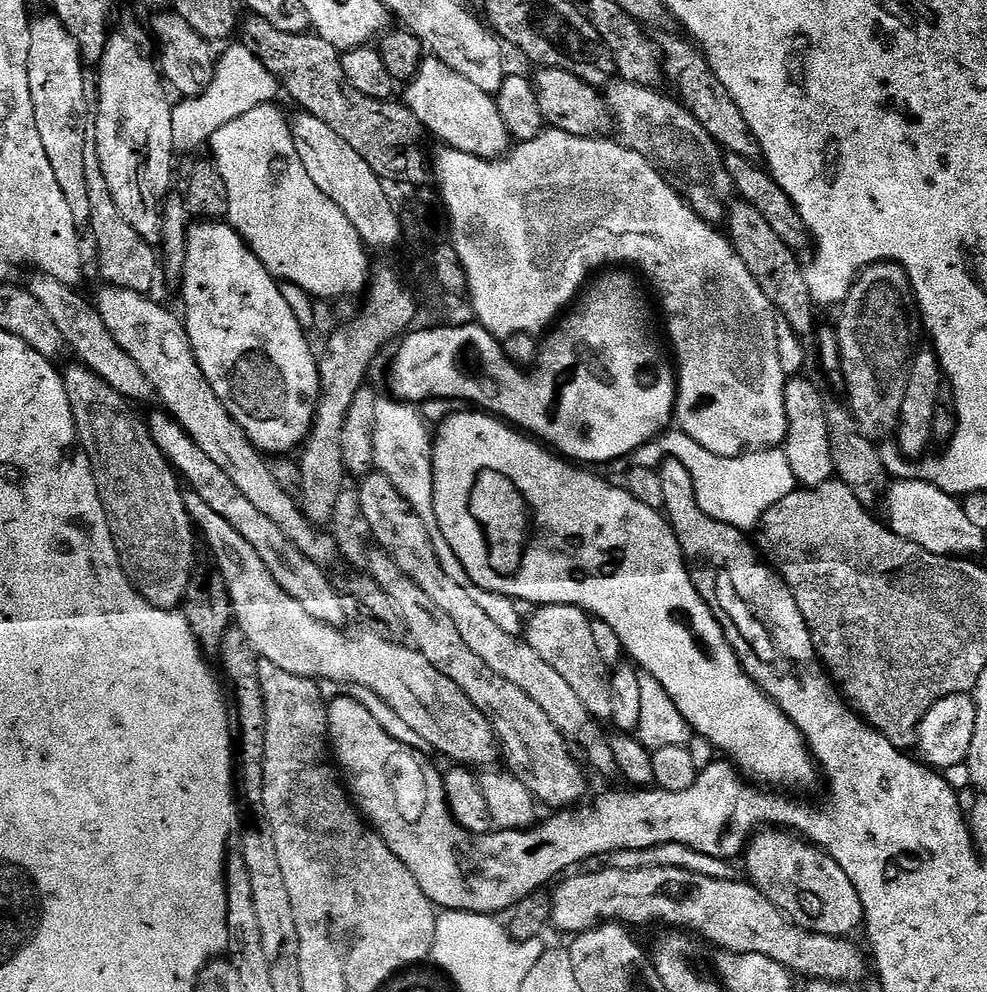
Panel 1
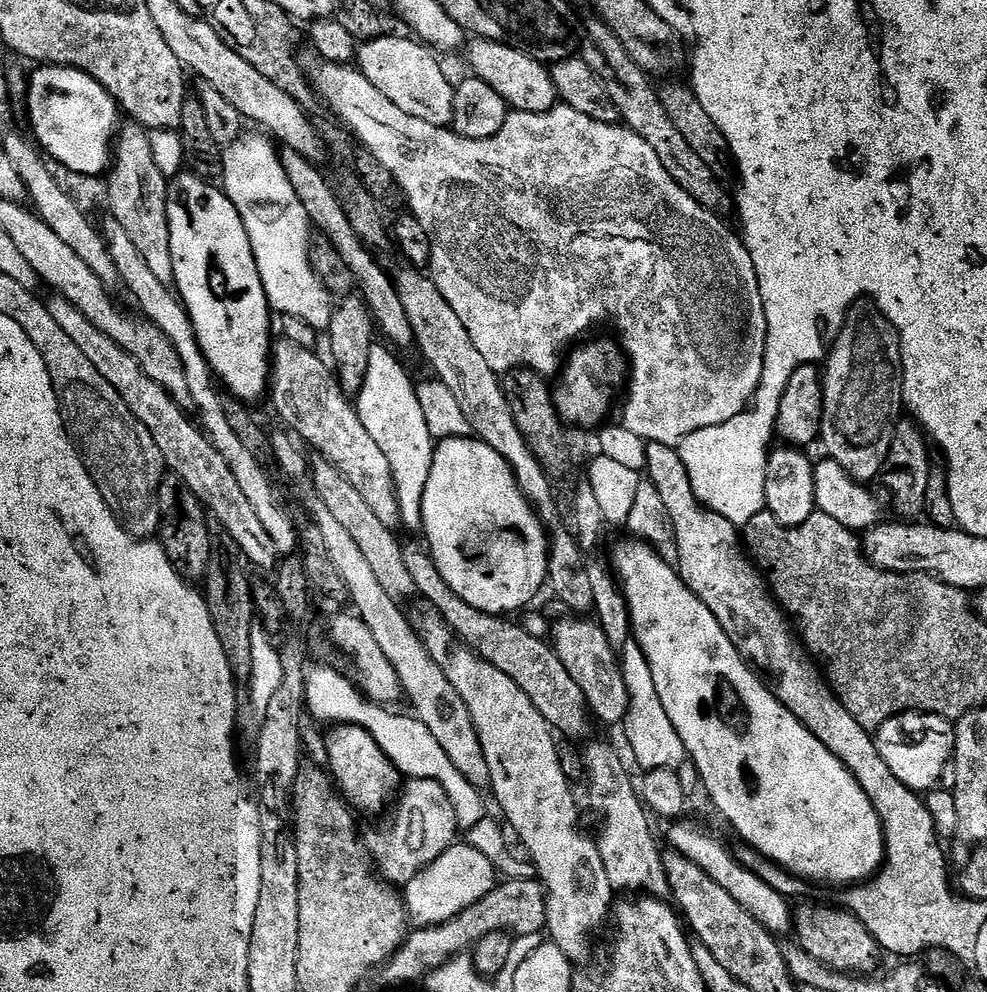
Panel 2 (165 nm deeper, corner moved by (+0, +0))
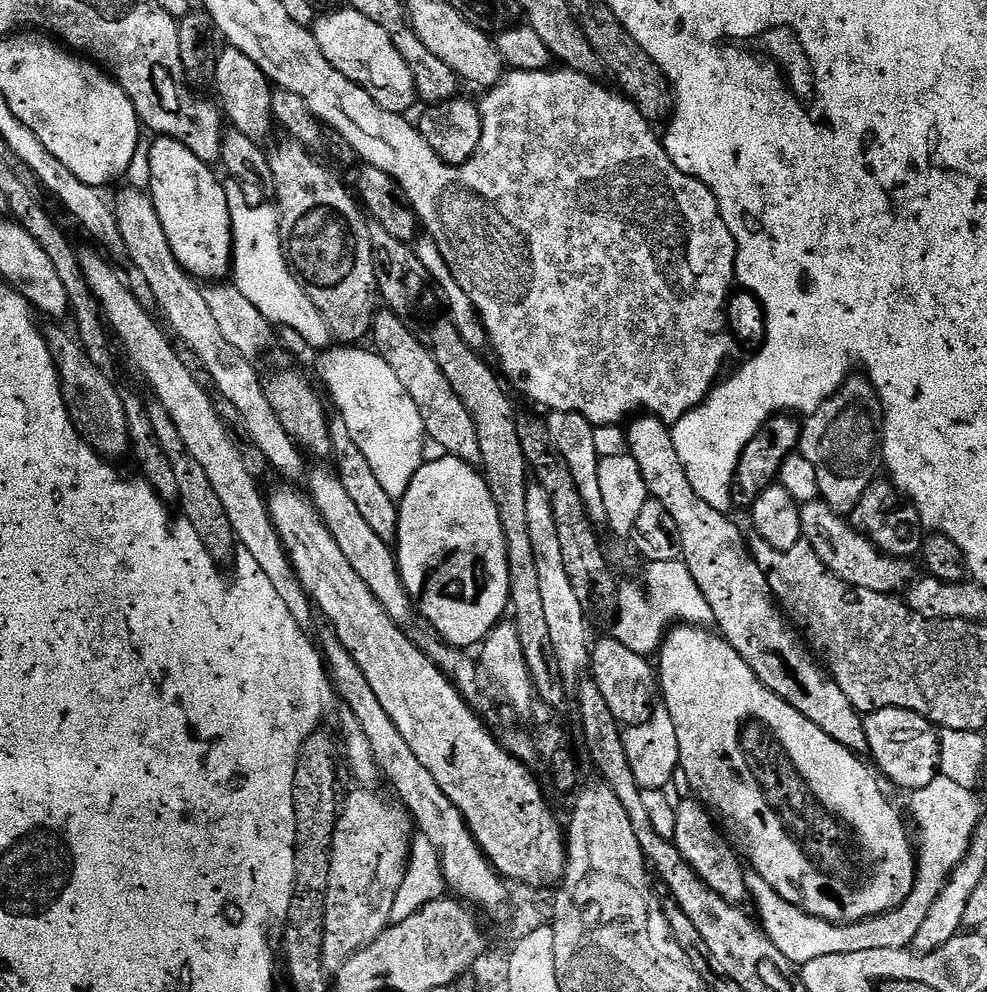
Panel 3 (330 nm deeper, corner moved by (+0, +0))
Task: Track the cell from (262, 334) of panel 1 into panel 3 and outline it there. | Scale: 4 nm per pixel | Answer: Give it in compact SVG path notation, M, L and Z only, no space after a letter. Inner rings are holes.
M156 138L151 141L151 147L150 195L154 210L158 210L158 218L162 218L162 230L166 230L166 238L170 242L170 250L174 250L174 258L178 258L185 272L193 278L201 281L209 279L210 282L223 281L232 267L232 219L225 185L220 185L219 178L212 173L213 169L201 162L182 142Z

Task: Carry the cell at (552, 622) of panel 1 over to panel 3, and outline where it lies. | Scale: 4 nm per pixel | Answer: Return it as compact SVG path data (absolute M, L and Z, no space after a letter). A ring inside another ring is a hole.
M605 638L591 645L590 678L598 682L602 698L610 705L610 714L621 726L631 726L647 722L658 707L658 672L650 665L649 657L639 656L628 650L622 643Z

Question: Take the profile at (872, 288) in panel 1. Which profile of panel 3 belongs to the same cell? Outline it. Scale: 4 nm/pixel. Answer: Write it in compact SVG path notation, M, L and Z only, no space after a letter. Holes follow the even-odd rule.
M864 374L849 376L829 400L820 404L817 412L803 421L799 455L816 465L820 500L838 516L851 517L858 506L858 498L862 498L877 479L876 471L881 471L883 422L884 407L880 405L880 395Z

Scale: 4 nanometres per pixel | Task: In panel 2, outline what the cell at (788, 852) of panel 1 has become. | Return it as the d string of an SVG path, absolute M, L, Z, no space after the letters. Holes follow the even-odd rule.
M804 904L794 912L794 937L795 943L810 958L818 958L828 968L835 972L849 974L876 974L881 971L880 956L882 949L880 943L862 926L862 922L853 912L843 907L823 908L820 904Z

